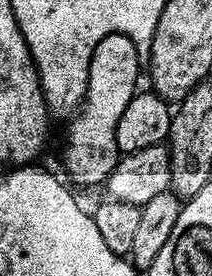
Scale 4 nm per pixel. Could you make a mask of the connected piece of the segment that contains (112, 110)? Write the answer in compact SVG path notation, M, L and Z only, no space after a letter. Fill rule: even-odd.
M112 33L95 47L89 64L85 100L76 110L74 121L69 125L69 134L65 137L65 169L69 172L70 182L100 186L112 171L115 164L115 127L119 123L119 115L123 115L123 107L127 107L134 93L138 92L137 68L140 65L142 68L142 58L137 56L135 43L131 43L127 35Z

